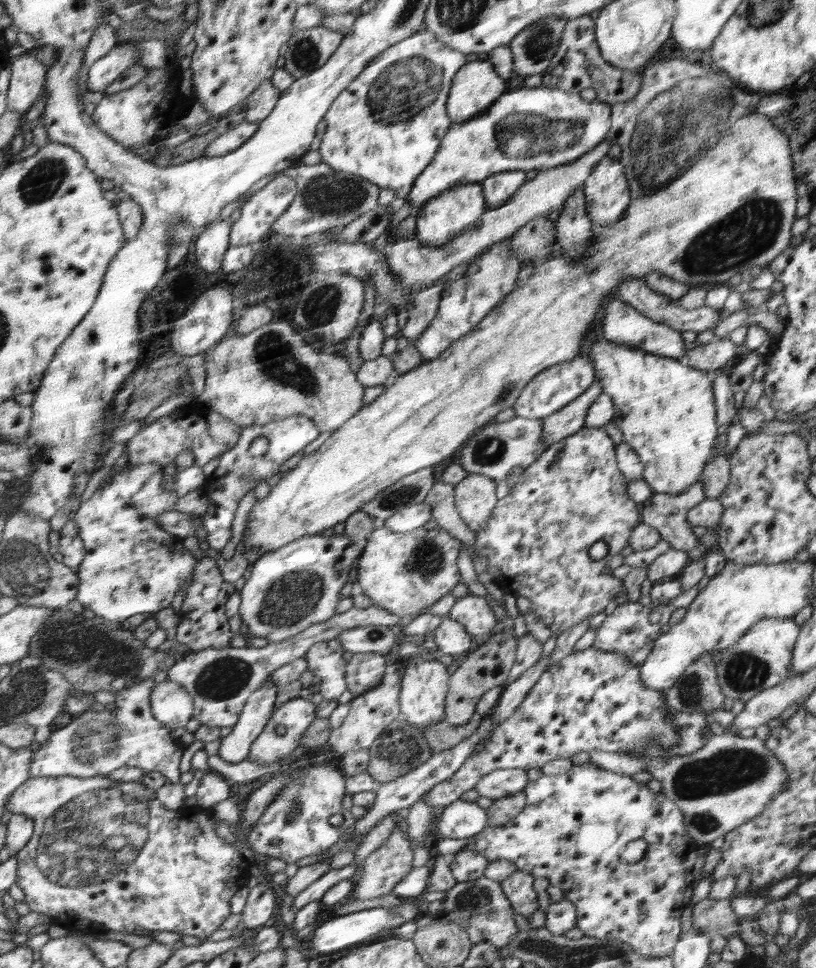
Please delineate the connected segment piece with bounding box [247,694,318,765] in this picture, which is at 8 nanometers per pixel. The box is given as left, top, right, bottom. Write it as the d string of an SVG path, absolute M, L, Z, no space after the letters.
M307 694L284 702L268 720L262 734L252 743L251 752L247 759L256 764L266 765L278 761L279 758L286 756L286 754L290 754L299 746L300 739L303 738L303 735L306 734L308 728L317 718L318 706L312 703Z

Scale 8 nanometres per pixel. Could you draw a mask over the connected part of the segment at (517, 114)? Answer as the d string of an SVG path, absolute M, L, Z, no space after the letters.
M544 86L509 91L496 99L496 105L493 105L488 113L467 123L458 124L444 135L442 146L439 147L434 162L415 181L411 194L406 196L406 201L410 202L416 211L418 208L423 208L424 202L448 190L467 183L481 183L490 176L504 171L526 173L530 170L540 171L572 163L598 147L610 134L610 130L611 106L608 104L597 102L597 100L592 103L586 102L578 93Z

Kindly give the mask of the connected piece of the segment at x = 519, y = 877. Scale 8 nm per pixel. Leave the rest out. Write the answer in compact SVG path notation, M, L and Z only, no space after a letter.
M517 870L510 878L500 882L504 894L511 902L513 911L526 919L540 908L537 892L532 887L534 879L530 874Z

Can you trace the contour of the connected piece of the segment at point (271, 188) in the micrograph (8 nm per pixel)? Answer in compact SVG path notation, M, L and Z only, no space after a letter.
M276 174L264 188L252 194L240 209L240 218L233 223L231 243L234 246L252 245L264 235L270 235L272 224L278 220L297 193L297 183L284 174Z

